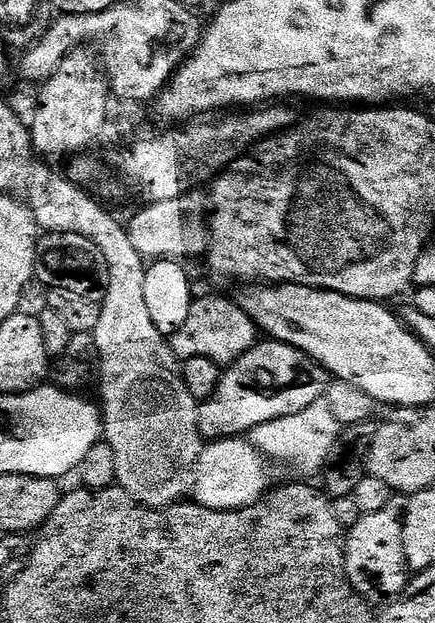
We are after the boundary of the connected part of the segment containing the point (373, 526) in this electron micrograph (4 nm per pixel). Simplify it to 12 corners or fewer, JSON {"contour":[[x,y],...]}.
{"contour":[[403,500],[344,539],[346,580],[367,601],[407,590]]}

